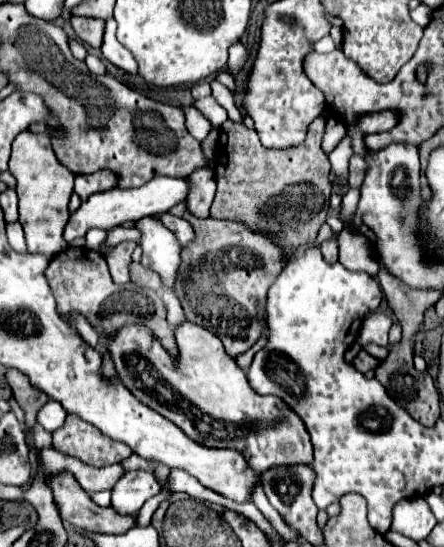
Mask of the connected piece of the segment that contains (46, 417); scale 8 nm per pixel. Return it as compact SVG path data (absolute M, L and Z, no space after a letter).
M50 400L48 404L44 404L40 410L38 410L38 416L36 416L38 424L44 426L48 432L54 432L58 430L64 420L66 420L66 410L62 408L62 404L58 404L56 400Z

